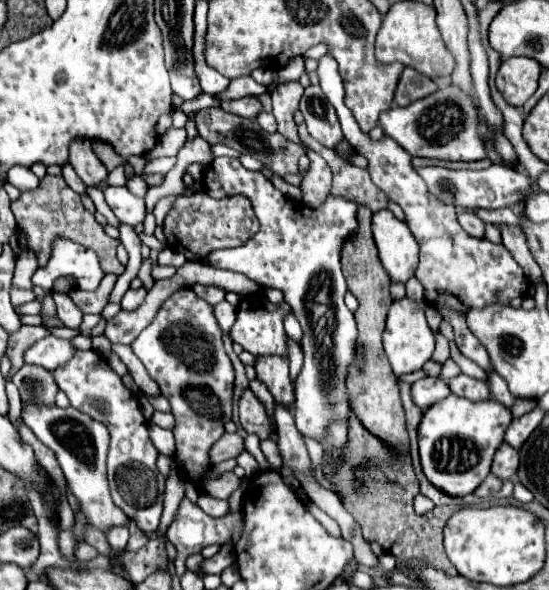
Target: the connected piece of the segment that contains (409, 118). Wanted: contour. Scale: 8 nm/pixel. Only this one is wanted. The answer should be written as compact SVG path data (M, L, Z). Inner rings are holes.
M446 86L428 96L426 100L418 100L414 104L408 104L406 108L392 106L390 110L380 114L380 126L386 136L396 140L410 156L420 156L420 158L436 158L436 160L482 160L486 156L482 140L478 140L478 126L476 126L476 106L470 96L464 96L460 88Z

